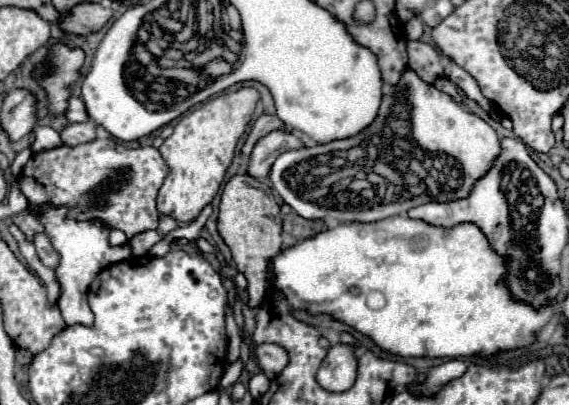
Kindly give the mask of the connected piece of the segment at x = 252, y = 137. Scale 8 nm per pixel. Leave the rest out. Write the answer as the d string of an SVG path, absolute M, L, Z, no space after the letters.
M261 115L261 117L253 123L253 127L251 127L249 135L247 135L245 145L241 147L241 153L243 153L243 155L249 155L251 149L255 147L255 143L257 143L261 137L269 135L271 131L275 131L275 129L287 129L287 127L285 127L285 123L281 123L281 119L279 119L277 115Z

